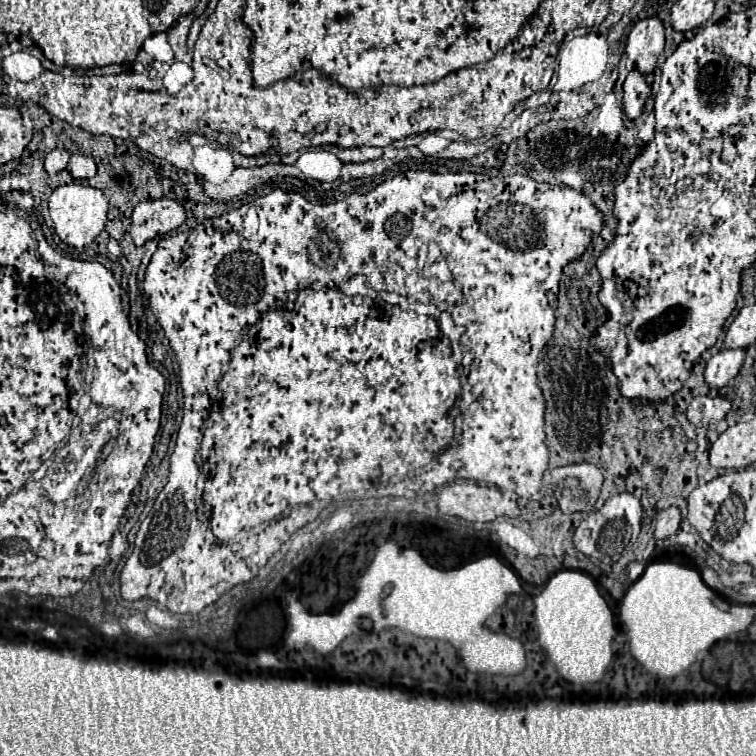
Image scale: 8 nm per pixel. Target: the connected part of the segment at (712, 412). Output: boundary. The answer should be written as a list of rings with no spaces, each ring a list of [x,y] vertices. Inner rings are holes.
[[[697,396],[691,400],[685,416],[693,426],[709,426],[727,416],[731,402],[721,396]]]

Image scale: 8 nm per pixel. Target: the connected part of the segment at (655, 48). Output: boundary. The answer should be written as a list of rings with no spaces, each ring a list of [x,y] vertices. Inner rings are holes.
[[[645,18],[633,24],[627,38],[625,54],[635,62],[635,68],[641,74],[649,74],[655,68],[657,58],[664,52],[664,48],[665,30],[662,21],[659,18]]]

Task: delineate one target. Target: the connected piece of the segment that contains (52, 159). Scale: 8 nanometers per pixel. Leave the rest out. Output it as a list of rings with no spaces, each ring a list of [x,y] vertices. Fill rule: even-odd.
[[[51,150],[47,156],[45,156],[45,170],[47,174],[57,174],[61,170],[65,170],[67,162],[69,162],[69,152],[67,150]]]

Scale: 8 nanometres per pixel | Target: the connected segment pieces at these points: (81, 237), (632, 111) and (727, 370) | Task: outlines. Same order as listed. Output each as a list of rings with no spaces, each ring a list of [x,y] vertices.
[[[67,184],[67,186],[59,186],[51,198],[49,198],[49,212],[51,212],[51,220],[53,220],[53,228],[57,232],[57,236],[81,250],[85,246],[89,246],[95,236],[105,228],[107,222],[107,196],[93,188],[93,186],[85,186],[85,184]]]
[[[637,70],[629,72],[629,76],[627,76],[625,84],[623,84],[623,92],[625,92],[623,94],[623,112],[625,112],[625,116],[629,120],[639,118],[641,112],[643,112],[645,100],[647,100],[647,96],[651,92],[645,78]]]
[[[719,350],[705,364],[705,384],[711,390],[719,390],[727,386],[743,366],[745,352],[743,350]]]

